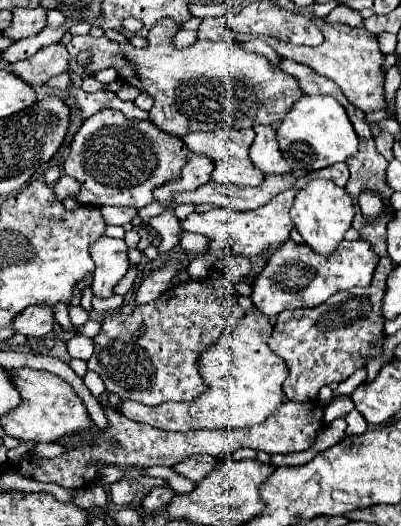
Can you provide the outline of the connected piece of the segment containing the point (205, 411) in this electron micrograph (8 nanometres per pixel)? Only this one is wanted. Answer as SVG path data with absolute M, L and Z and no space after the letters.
M261 312L245 314L235 328L225 330L223 336L199 356L199 374L207 386L199 398L193 402L167 402L159 406L121 400L121 414L167 432L189 432L197 428L235 430L261 424L285 400L281 384L287 378L287 368L285 362L267 346L271 332L273 326L267 316Z

